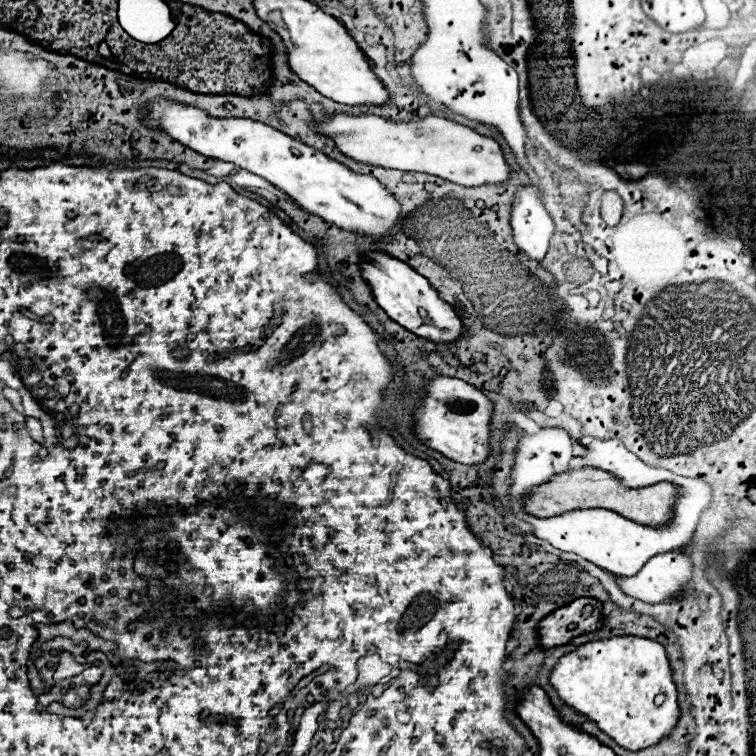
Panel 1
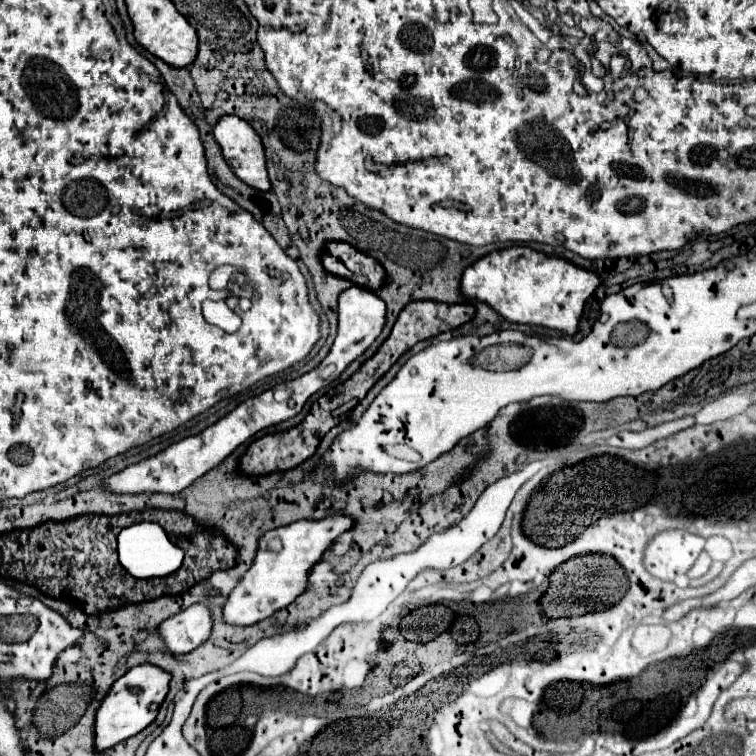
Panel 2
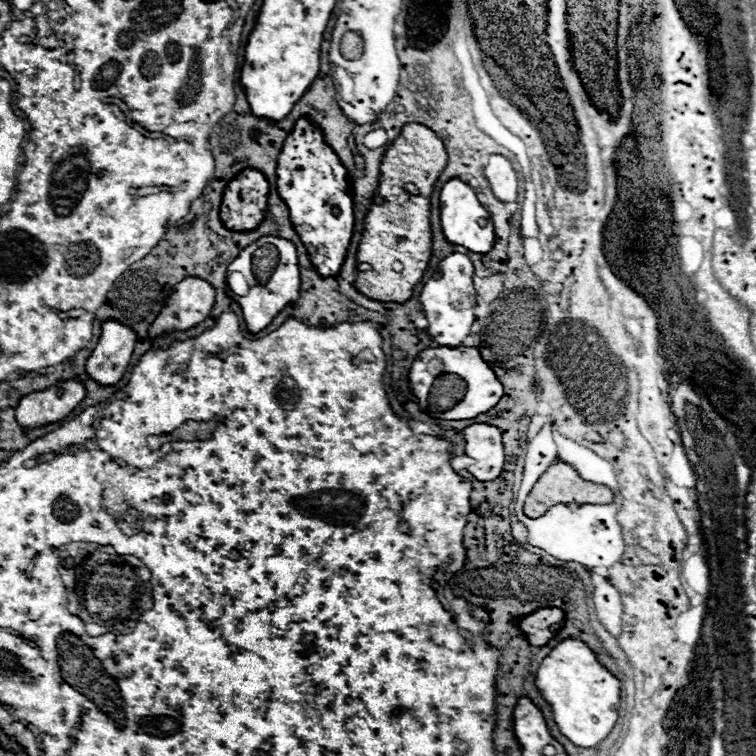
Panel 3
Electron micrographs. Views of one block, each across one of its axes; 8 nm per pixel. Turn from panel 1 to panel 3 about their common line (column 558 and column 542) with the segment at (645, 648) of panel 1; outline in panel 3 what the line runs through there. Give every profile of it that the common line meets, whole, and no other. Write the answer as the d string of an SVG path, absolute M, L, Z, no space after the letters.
M564 640L552 648L538 666L534 686L550 704L560 732L580 748L594 748L616 724L616 696L620 704L620 682L598 664L594 652L582 640Z

